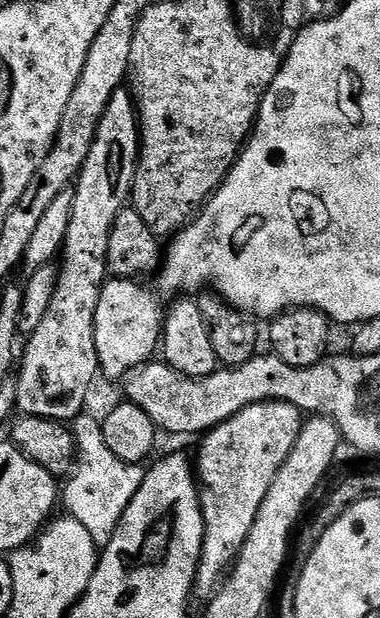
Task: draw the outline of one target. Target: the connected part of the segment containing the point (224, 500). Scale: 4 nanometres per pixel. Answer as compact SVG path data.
M263 401L246 407L226 423L203 434L201 441L204 442L200 445L200 454L194 457L194 472L199 481L200 506L204 516L204 546L194 586L197 598L211 598L217 592L222 578L235 565L239 551L254 527L254 519L262 507L262 499L266 499L266 491L270 491L270 483L274 483L274 475L278 475L290 451L294 451L301 424L301 410L287 405L285 401Z

